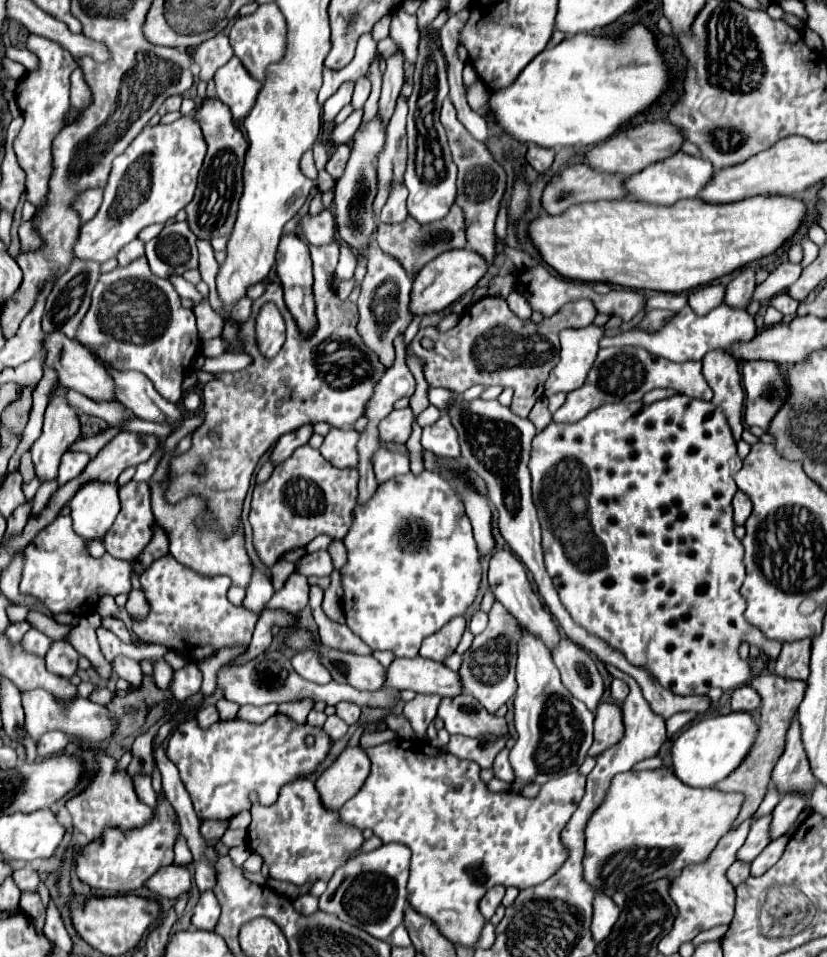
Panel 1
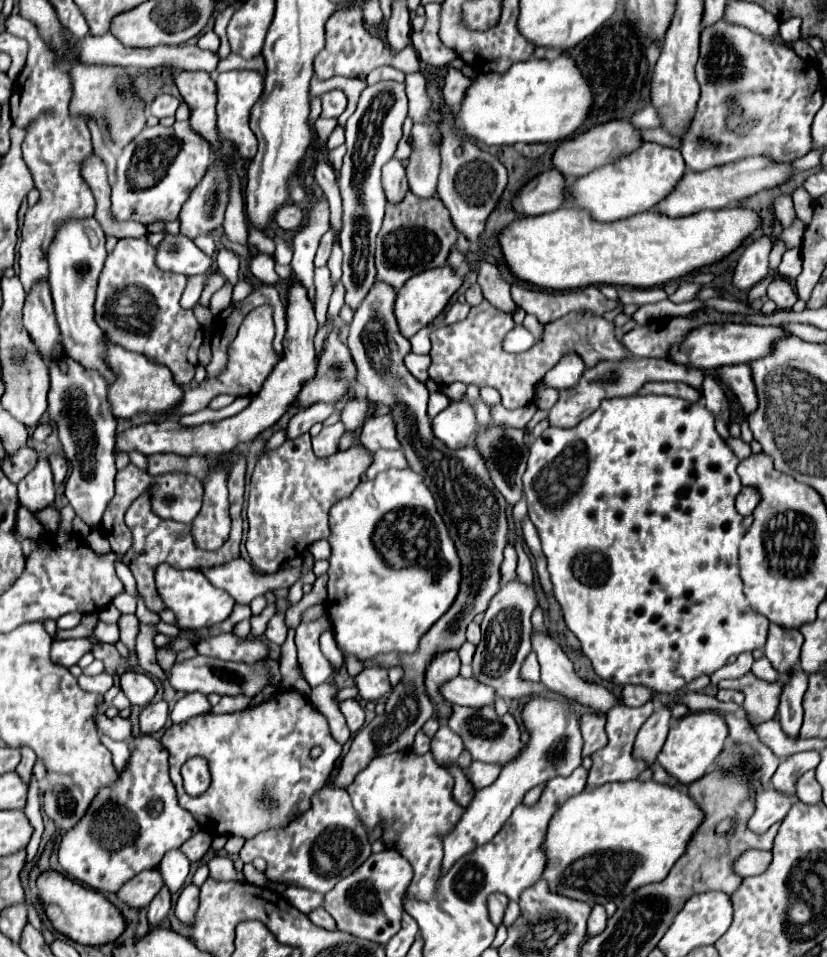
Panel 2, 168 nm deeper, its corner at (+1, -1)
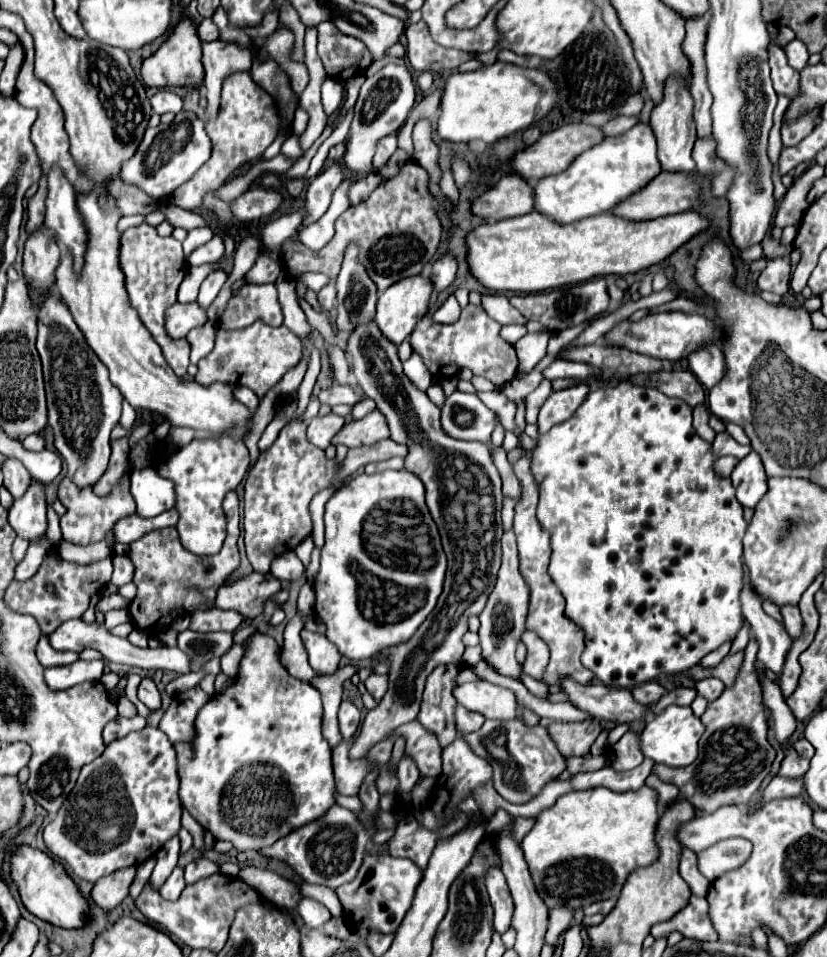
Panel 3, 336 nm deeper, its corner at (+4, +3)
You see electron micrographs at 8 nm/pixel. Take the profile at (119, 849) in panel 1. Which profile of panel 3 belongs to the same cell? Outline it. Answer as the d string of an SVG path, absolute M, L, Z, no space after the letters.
M145 726L139 732L131 732L125 738L113 740L107 744L107 750L101 758L81 768L77 786L63 802L55 820L45 826L43 840L53 856L69 864L75 876L95 884L101 876L109 876L115 870L143 864L147 858L159 852L169 838L177 836L183 814L177 788L179 778L173 744L169 744L169 738L159 728Z

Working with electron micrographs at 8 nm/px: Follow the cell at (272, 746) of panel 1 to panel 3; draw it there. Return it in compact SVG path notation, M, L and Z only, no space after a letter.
M253 632L245 640L245 656L235 684L227 692L213 696L199 710L193 740L189 740L189 744L175 744L181 782L179 800L183 808L209 830L215 840L229 840L241 852L275 844L293 828L317 820L321 812L335 802L333 752L321 734L321 694L309 682L287 674L279 662L279 650L279 644L271 636Z

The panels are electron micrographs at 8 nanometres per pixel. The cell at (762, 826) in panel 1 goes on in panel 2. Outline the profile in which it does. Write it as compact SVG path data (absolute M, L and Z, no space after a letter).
M768 786L762 788L754 798L754 814L748 820L748 828L756 834L766 832L774 822L782 820L788 812L788 808L796 802L796 796L788 796L778 792L776 788Z

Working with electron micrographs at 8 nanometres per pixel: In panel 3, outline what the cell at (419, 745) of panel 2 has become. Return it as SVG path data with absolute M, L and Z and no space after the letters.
M403 754L403 758L401 758L397 774L399 774L399 782L401 782L403 792L409 792L415 786L415 782L419 780L419 776L421 776L419 770L417 770L417 764L413 764L411 756L407 756L407 754Z

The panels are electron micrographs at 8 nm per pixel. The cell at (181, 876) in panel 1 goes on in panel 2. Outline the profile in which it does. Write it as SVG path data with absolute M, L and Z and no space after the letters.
M148 870L132 876L122 888L116 892L116 896L126 902L130 908L142 908L152 902L152 896L156 896L156 890L160 888L162 876L158 870Z

